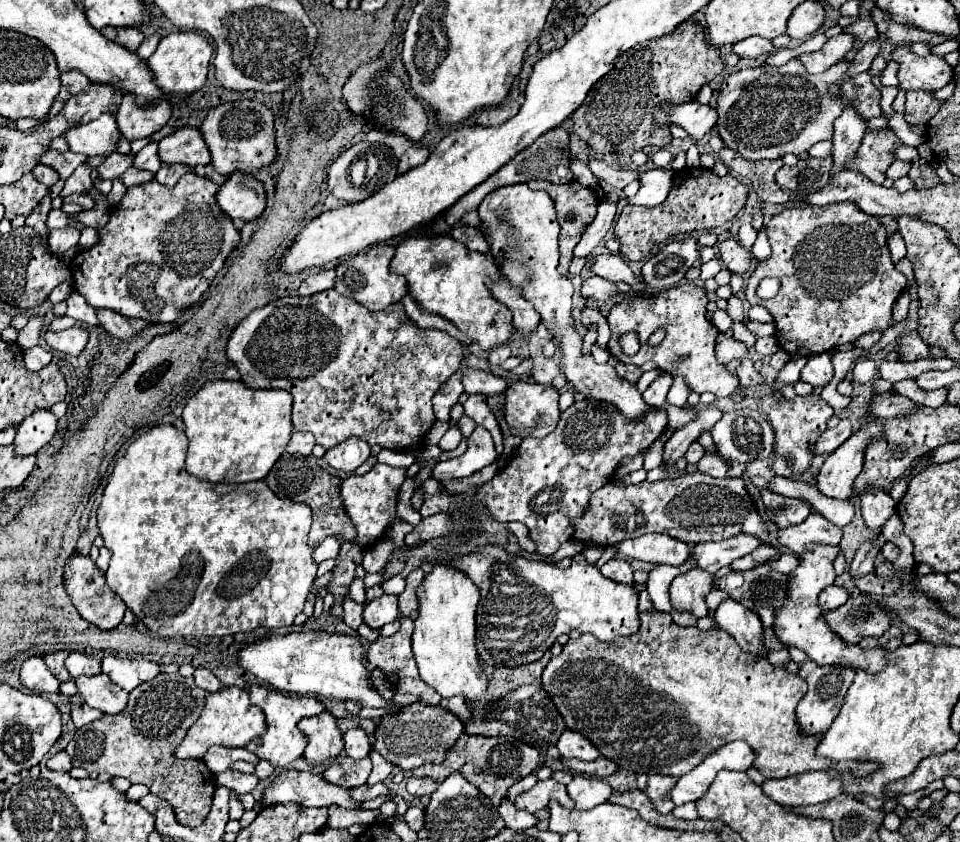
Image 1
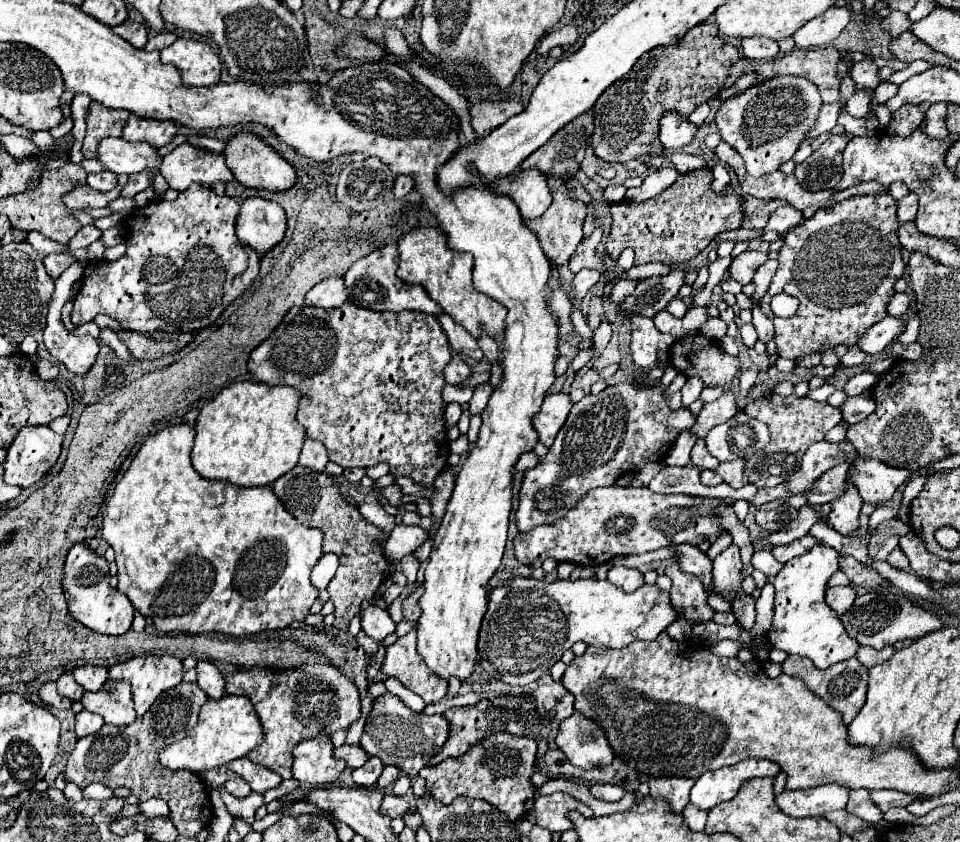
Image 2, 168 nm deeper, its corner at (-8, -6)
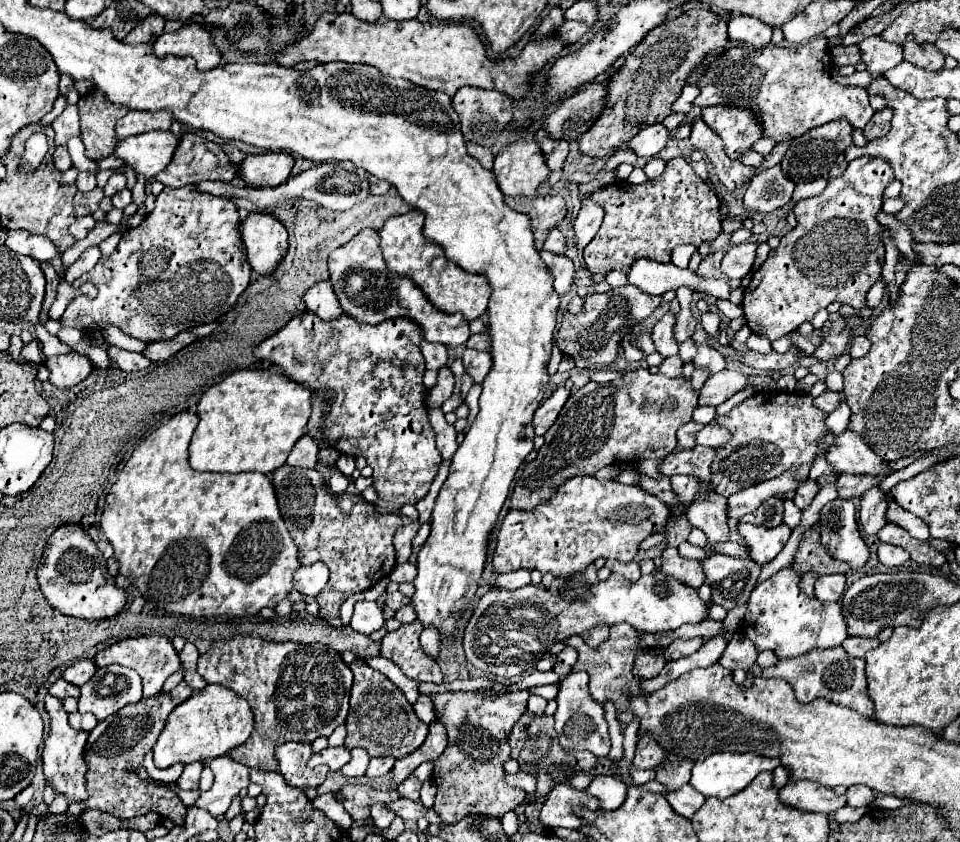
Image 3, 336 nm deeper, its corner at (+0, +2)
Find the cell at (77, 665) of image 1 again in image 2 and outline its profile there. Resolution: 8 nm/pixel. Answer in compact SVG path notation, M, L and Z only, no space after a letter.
M82 665L76 667L72 673L76 683L80 683L86 691L98 691L108 679L108 669L102 665Z

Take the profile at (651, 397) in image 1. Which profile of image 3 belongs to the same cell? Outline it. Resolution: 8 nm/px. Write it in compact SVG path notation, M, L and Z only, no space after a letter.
M678 355L674 357L666 357L660 365L660 373L666 377L678 377L682 375L682 359Z

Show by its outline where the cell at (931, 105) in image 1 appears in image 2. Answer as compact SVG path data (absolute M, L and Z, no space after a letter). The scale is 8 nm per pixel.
M902 105L892 115L892 123L886 127L886 133L908 137L922 125L924 115L926 115L926 111L920 105Z

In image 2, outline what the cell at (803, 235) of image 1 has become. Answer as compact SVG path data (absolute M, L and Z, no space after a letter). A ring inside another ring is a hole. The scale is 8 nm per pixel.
M890 193L882 195L856 195L844 199L836 205L818 209L814 217L806 219L804 223L790 229L782 235L784 245L778 253L778 271L770 283L768 293L762 297L760 307L764 315L768 315L776 327L776 349L780 357L796 361L798 357L824 353L826 349L834 349L836 345L856 345L858 337L866 333L874 323L882 321L888 311L888 303L896 291L894 283L904 275L904 261L902 261L902 247L898 243L898 219L896 219L896 201ZM778 293L790 293L798 299L798 311L788 317L780 319L772 313L770 301Z

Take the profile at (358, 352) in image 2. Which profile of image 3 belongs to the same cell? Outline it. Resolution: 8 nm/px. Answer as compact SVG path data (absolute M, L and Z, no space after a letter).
M306 311L300 317L288 321L284 329L254 349L258 359L270 361L282 375L290 377L292 381L304 383L314 391L326 387L336 391L336 399L324 427L328 445L344 455L364 455L368 459L368 465L374 469L372 485L378 493L378 501L374 505L386 513L398 513L402 505L416 505L420 499L424 499L442 463L440 451L436 449L436 435L430 427L428 413L422 403L422 375L426 371L424 357L420 353L422 341L424 335L420 333L420 327L412 325L412 321L406 321L404 317L378 325L366 325L348 315L342 315L336 321L320 321L320 317Z

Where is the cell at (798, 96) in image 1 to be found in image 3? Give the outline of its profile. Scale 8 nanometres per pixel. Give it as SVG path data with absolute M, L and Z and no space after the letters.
M720 105L704 107L702 119L724 141L724 151L732 159L738 159L744 151L752 147L752 143L760 139L756 117L752 117L752 113L746 113L746 109Z

